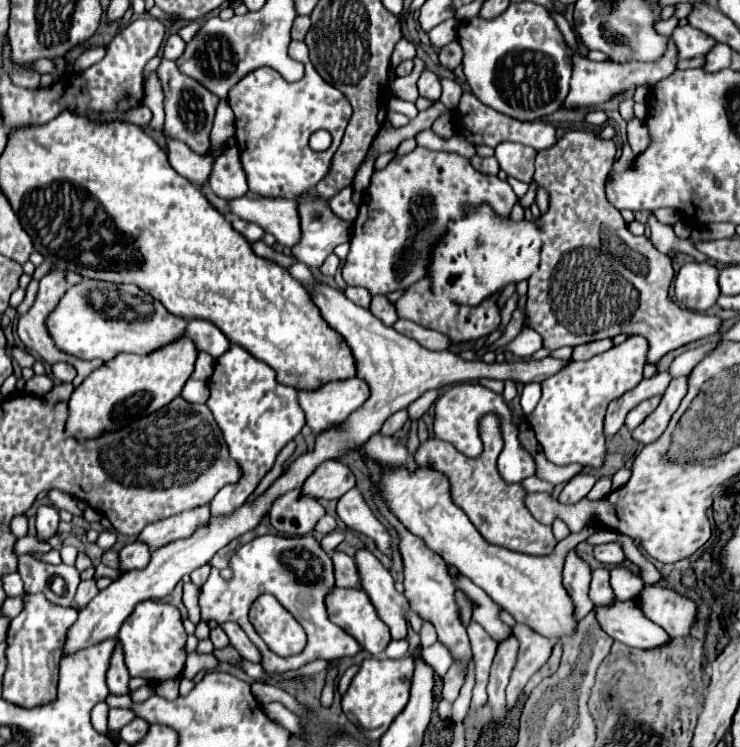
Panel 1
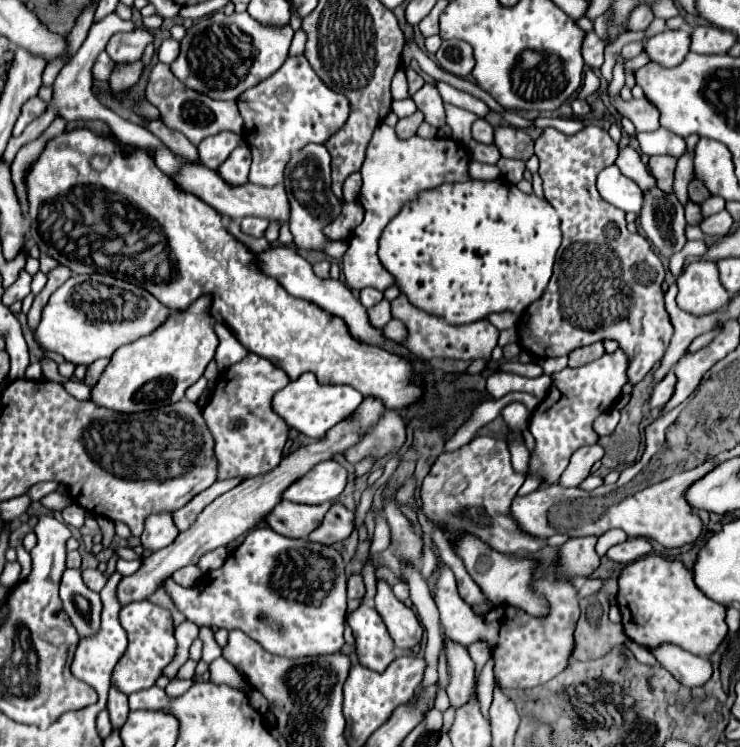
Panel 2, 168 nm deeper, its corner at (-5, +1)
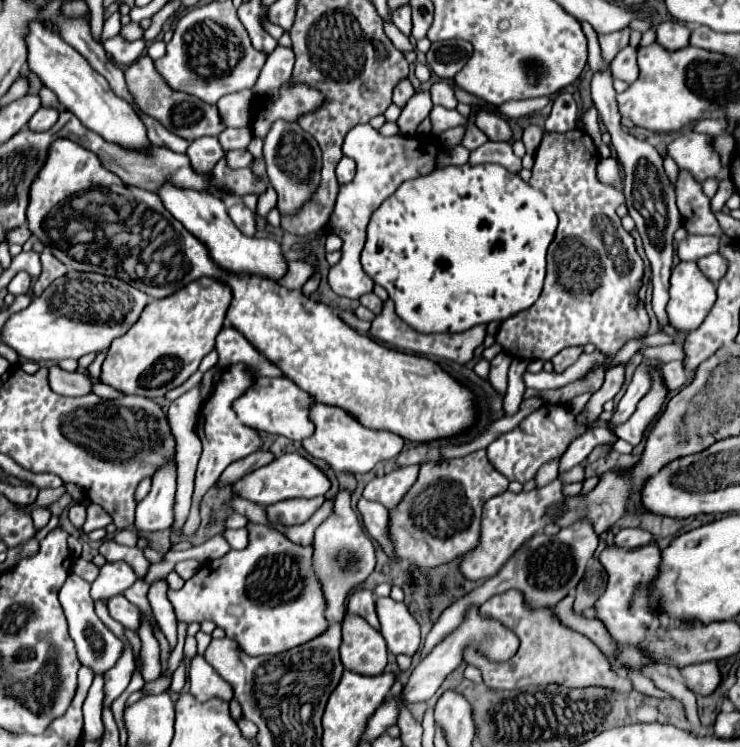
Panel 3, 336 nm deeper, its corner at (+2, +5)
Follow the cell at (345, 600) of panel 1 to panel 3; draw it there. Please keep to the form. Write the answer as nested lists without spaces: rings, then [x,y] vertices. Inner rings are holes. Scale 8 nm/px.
[[[361,615],[343,617],[341,661],[345,669],[361,675],[379,675],[387,665],[387,645],[383,635]]]

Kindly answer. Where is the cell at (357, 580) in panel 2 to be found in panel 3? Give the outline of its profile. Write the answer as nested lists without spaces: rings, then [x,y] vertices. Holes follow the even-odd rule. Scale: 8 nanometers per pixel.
[[[359,587],[359,591],[353,591],[349,595],[349,613],[357,613],[357,615],[365,617],[375,629],[379,629],[379,621],[375,615],[375,599],[369,589]]]

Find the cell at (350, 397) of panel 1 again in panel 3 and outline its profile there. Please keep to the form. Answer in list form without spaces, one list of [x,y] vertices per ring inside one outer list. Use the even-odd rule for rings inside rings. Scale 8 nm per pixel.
[[[271,377],[271,379],[255,379],[253,387],[233,403],[233,409],[243,423],[247,423],[249,427],[253,427],[257,431],[283,435],[291,441],[301,441],[301,439],[307,439],[309,435],[313,435],[315,425],[309,419],[313,405],[315,405],[315,399],[309,393],[305,393],[291,379]]]

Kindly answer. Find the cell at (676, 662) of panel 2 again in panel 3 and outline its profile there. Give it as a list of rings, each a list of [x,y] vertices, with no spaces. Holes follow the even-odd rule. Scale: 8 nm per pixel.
[[[715,661],[687,665],[687,667],[679,669],[679,673],[687,681],[687,687],[699,695],[709,695],[719,685],[719,669],[717,669]]]

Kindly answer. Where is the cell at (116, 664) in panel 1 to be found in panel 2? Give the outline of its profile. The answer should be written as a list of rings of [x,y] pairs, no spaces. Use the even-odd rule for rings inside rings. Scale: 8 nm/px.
[[[110,689],[110,697],[108,697],[108,713],[110,713],[110,723],[112,723],[112,731],[120,729],[126,723],[126,715],[128,715],[128,697],[118,693],[118,689]]]

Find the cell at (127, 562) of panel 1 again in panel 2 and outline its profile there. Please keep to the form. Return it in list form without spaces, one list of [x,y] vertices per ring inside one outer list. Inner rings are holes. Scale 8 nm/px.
[[[162,511],[158,515],[148,515],[144,523],[144,533],[142,533],[142,545],[150,551],[158,551],[166,545],[170,545],[178,537],[178,527],[174,525],[172,511]]]

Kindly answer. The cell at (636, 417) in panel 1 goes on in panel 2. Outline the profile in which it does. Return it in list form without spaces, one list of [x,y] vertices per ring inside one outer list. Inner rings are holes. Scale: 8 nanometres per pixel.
[[[670,371],[660,383],[654,385],[654,391],[650,395],[650,407],[664,407],[670,401],[674,387],[676,387],[676,375],[674,371]]]

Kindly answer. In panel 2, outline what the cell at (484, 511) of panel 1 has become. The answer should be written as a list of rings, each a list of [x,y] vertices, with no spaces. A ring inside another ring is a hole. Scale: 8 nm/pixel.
[[[478,437],[454,453],[442,453],[424,477],[420,487],[422,511],[432,525],[448,525],[456,535],[458,527],[472,535],[490,535],[492,547],[504,547],[504,553],[532,553],[538,551],[544,541],[522,535],[510,519],[510,503],[524,483],[524,475],[516,473],[510,463],[510,451],[504,441],[492,437]]]

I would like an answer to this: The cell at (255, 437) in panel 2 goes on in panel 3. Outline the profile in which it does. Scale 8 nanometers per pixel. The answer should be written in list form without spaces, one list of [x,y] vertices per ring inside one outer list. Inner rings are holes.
[[[239,363],[239,367],[225,369],[219,383],[215,385],[215,391],[211,393],[211,399],[207,399],[207,403],[201,409],[201,417],[199,417],[199,423],[197,423],[197,435],[203,443],[203,453],[201,453],[201,461],[199,461],[197,477],[195,477],[193,507],[191,507],[189,519],[183,527],[185,535],[193,535],[199,529],[201,521],[199,521],[199,515],[197,515],[197,505],[199,505],[201,497],[211,489],[211,485],[215,485],[215,481],[219,479],[223,469],[227,465],[231,465],[233,461],[243,459],[243,457],[259,451],[261,445],[263,445],[263,439],[261,439],[259,431],[239,423],[239,417],[235,415],[235,411],[231,407],[231,403],[235,403],[235,399],[239,395],[243,395],[243,391],[247,391],[247,387],[251,387],[253,381],[255,381],[255,375],[251,375],[251,367],[243,367],[243,363]]]

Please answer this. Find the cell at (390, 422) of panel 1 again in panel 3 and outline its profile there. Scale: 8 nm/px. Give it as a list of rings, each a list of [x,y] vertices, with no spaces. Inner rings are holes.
[[[339,491],[335,497],[335,513],[323,521],[315,531],[315,573],[323,583],[323,593],[327,599],[327,619],[331,623],[341,621],[345,615],[347,593],[359,587],[375,567],[375,549],[351,509],[349,491]]]

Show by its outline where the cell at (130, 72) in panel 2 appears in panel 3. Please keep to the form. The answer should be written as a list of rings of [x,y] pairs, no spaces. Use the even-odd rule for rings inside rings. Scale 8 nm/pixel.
[[[115,35],[115,37],[111,37],[109,41],[105,41],[103,47],[105,47],[105,51],[111,55],[111,59],[113,59],[117,65],[127,67],[127,65],[135,63],[135,61],[143,55],[143,51],[145,51],[145,41],[139,39],[139,41],[127,43],[127,41],[123,41],[119,35]]]

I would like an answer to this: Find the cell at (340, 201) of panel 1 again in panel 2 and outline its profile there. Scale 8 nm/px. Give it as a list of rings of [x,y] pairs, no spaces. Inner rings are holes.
[[[358,171],[354,175],[347,177],[343,184],[343,199],[346,199],[346,201],[356,201],[361,185],[362,177]]]

